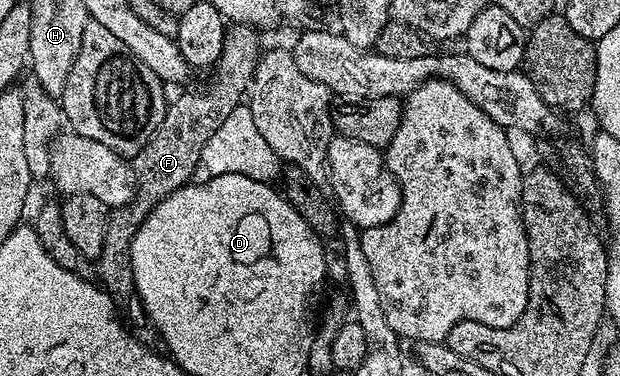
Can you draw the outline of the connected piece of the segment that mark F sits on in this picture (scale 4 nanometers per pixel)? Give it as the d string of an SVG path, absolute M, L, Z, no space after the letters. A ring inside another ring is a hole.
M231 24L227 28L222 54L216 62L218 82L211 89L198 89L195 93L182 93L175 101L173 98L167 104L164 123L160 123L160 127L152 135L152 139L132 158L132 168L136 174L136 188L133 199L126 205L117 206L108 219L108 231L104 240L103 250L100 251L100 255L96 260L97 280L100 282L101 288L105 289L114 298L114 304L120 310L129 332L133 333L134 337L144 347L148 347L156 353L165 354L167 347L162 342L162 336L159 335L158 330L154 328L154 324L150 321L146 308L142 306L141 297L138 296L138 288L132 275L132 251L130 250L132 239L136 235L138 228L144 223L144 219L154 210L155 205L162 202L170 193L175 193L177 189L183 189L183 187L195 180L194 172L199 172L200 166L203 164L202 153L205 151L205 144L208 143L208 139L211 139L212 135L223 126L224 119L231 115L233 109L243 104L250 88L250 82L254 79L254 69L258 66L258 58L260 56L258 37L260 37L259 30L252 25Z

